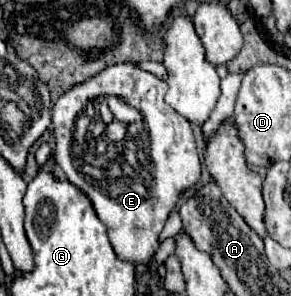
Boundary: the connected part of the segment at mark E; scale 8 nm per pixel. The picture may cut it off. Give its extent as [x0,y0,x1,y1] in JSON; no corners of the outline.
[51,63,201,265]

